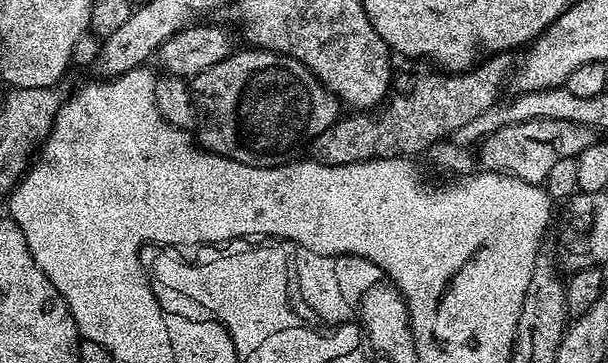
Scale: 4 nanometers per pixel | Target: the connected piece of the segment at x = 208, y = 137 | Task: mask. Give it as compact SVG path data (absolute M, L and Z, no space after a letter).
M244 47L241 53L234 51L222 63L214 63L191 78L190 88L196 108L194 137L200 148L250 167L278 167L297 160L303 154L300 152L305 152L306 146L342 113L341 102L298 59L268 49Z

